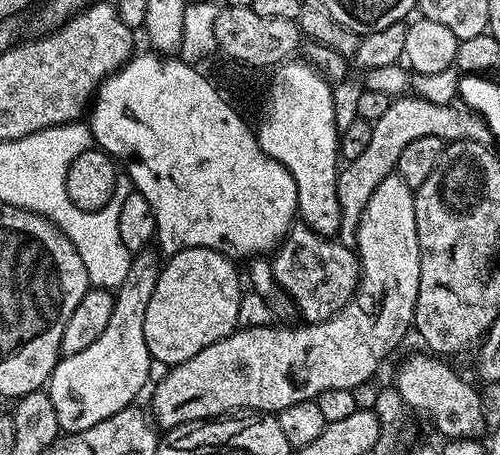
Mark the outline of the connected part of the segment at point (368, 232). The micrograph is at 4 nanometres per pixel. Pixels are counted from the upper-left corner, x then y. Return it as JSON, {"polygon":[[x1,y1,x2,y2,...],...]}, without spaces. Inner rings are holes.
{"polygon":[[395,172,384,176,384,180,380,180,376,192,372,192,372,197,369,198,368,204,364,208,364,216,360,216,358,245,356,247,360,277,358,286,354,289,354,295,350,298,350,303,347,306,323,322,301,324,302,326,278,326,278,324,262,327,243,326,229,334,224,340,220,340,216,344,208,344,208,348,204,348,204,352,196,352,196,356,192,356,192,360,184,360,179,366,169,367,165,371,166,375,159,380,158,387,154,390,154,410,152,409,152,414,157,425,162,428,173,428,187,424,197,424,207,420,217,420,231,412,277,412,284,408,292,408,292,404,315,401,318,395,324,392,332,392,333,390,357,391,358,386,364,385,381,368,382,361,405,340,406,333,411,333,414,325,416,296,420,292,420,240,416,236,414,191,411,186,404,184,402,177]]}

